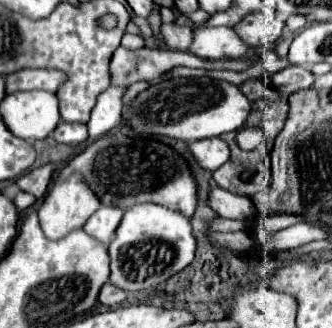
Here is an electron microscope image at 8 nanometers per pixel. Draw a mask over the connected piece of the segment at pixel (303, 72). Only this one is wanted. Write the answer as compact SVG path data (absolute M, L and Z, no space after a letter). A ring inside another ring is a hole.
M295 65L285 67L271 75L271 87L281 93L287 93L287 95L301 91L301 89L309 89L313 85L313 81L315 81L315 77L309 69L295 67Z

